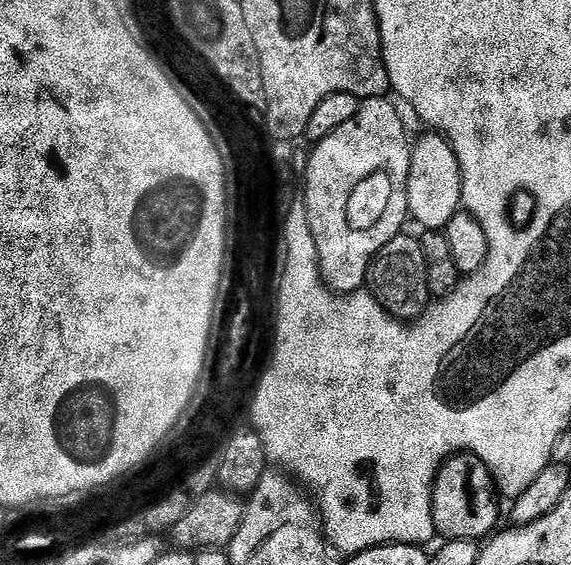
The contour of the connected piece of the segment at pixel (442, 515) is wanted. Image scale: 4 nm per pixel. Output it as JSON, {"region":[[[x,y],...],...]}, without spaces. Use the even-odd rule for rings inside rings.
{"region":[[[457,453],[448,458],[435,478],[435,490],[431,493],[431,510],[436,534],[447,541],[482,542],[496,532],[499,521],[500,494],[495,478],[474,453]]]}

